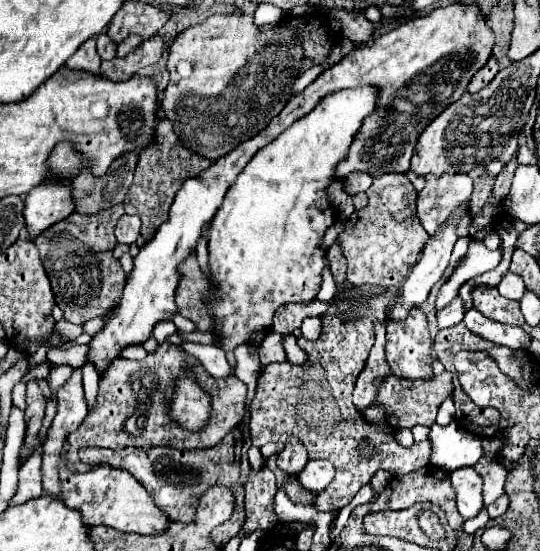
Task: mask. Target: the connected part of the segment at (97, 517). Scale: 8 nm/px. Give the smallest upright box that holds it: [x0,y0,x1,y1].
[62,464,168,534]

